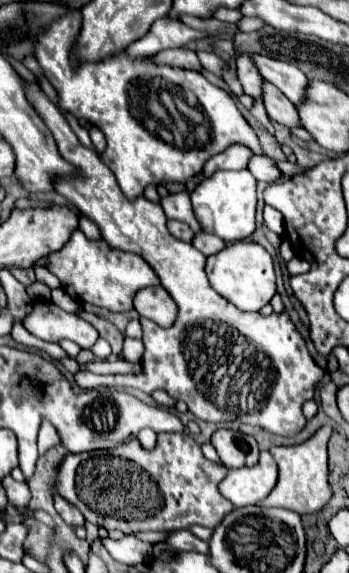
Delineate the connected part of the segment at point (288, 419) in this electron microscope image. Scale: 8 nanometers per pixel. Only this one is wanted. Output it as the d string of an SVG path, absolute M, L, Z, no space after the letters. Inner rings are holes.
M25 83L25 87L29 101L55 135L63 159L73 163L79 171L75 177L57 179L57 193L73 203L81 215L91 219L111 247L141 255L179 307L179 319L169 329L141 319L147 353L143 353L143 371L139 375L95 375L91 371L79 371L75 381L85 389L135 387L147 395L165 391L175 401L185 401L189 411L203 421L219 423L235 419L275 435L295 437L307 423L301 407L305 401L313 399L325 369L311 359L289 315L285 311L281 315L271 313L269 317L243 313L215 293L205 275L205 255L191 243L177 241L167 231L167 217L161 205L145 197L129 201L119 189L113 171L101 161L101 155L81 145L47 95L37 85Z

